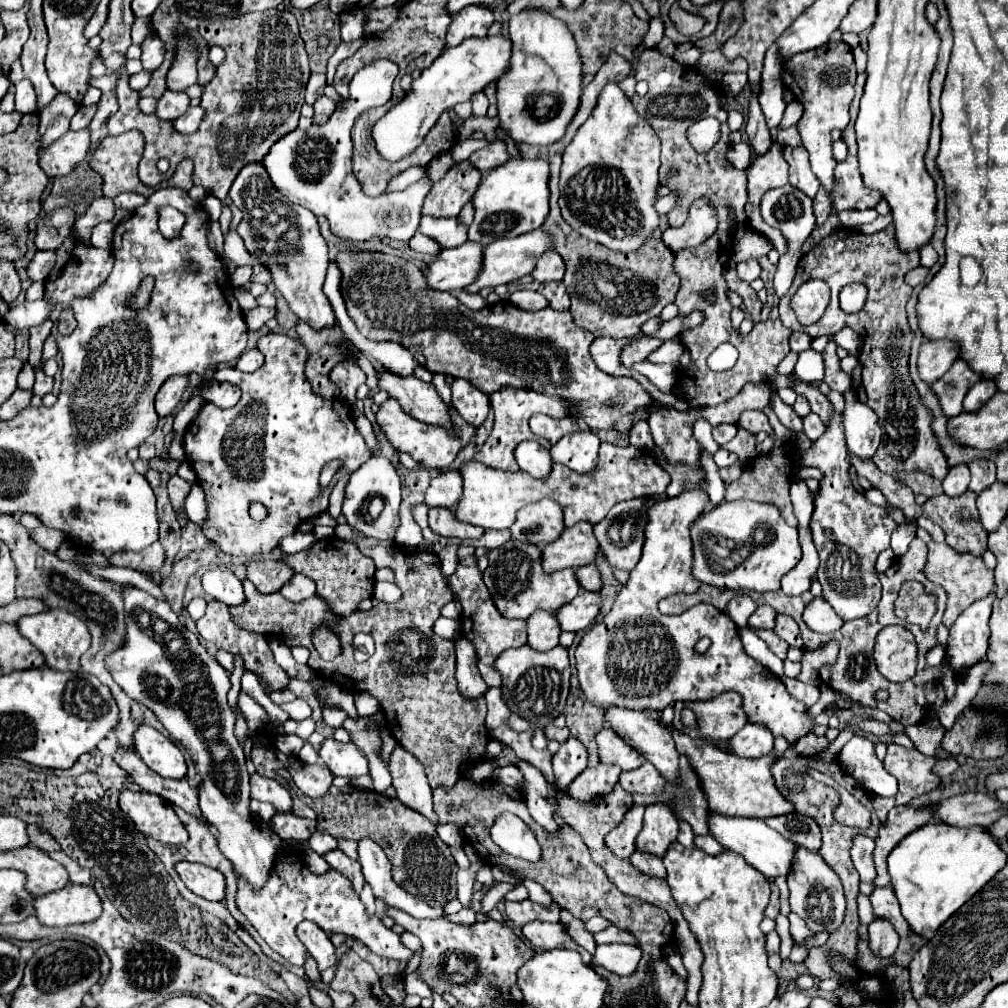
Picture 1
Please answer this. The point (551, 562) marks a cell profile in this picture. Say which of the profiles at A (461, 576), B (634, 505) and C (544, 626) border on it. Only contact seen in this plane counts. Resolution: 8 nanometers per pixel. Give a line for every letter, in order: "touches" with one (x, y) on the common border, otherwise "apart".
A: apart
B: touches (596, 538)
C: apart

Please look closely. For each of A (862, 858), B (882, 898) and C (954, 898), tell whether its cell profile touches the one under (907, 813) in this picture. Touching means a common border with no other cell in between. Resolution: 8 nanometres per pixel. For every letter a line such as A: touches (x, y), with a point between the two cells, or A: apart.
A: touches (873, 861)
B: touches (882, 886)
C: touches (896, 844)

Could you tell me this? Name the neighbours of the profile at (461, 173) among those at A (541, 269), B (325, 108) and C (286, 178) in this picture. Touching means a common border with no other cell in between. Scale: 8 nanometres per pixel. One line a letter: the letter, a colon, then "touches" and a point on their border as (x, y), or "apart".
A: apart
B: apart
C: touches (424, 200)

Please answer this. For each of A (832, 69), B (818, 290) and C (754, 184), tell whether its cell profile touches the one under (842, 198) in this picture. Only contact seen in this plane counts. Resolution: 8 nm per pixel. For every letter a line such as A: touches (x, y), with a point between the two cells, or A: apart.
A: touches (851, 102)
B: apart
C: apart

